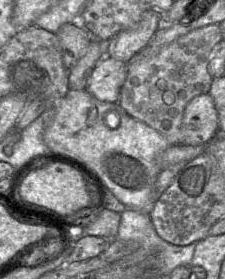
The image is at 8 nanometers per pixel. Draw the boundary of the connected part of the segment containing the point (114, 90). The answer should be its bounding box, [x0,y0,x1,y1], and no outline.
[86,56,127,103]

